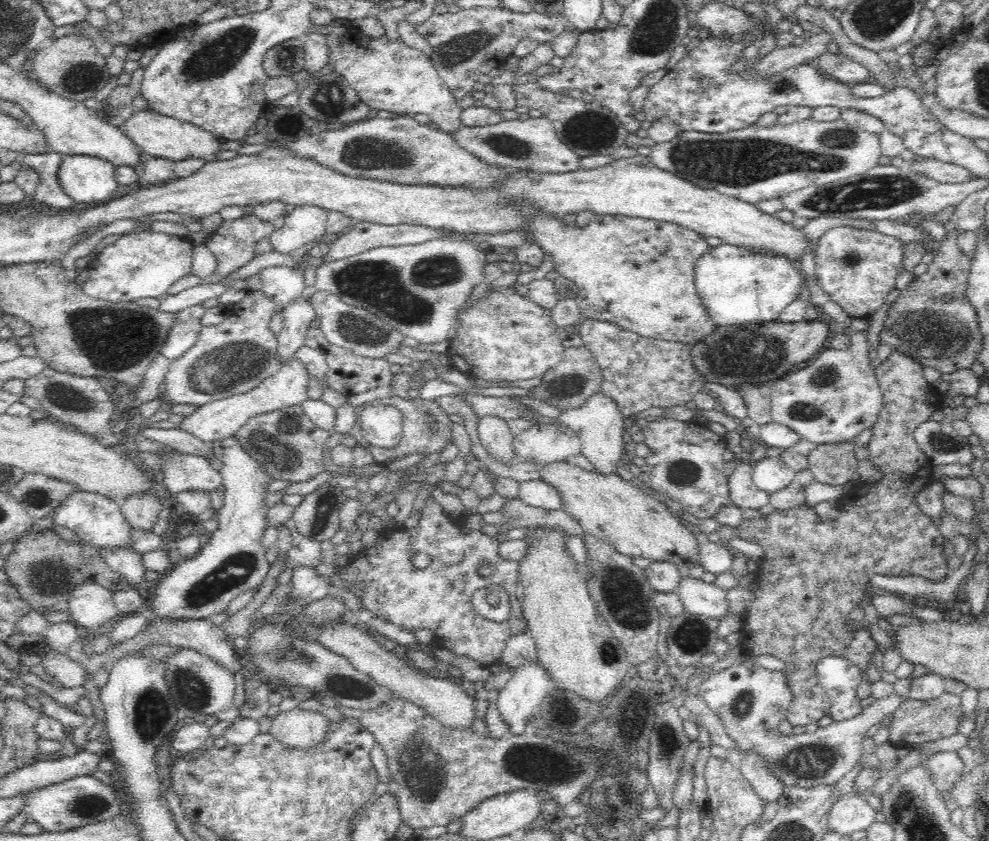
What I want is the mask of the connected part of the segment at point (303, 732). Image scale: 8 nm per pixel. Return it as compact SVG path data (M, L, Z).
M301 709L280 711L271 721L269 732L290 748L310 748L324 740L329 720L319 712Z

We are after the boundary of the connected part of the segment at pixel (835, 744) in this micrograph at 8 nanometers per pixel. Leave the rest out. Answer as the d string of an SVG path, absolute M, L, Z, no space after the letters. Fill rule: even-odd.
M748 660L738 666L707 671L697 689L712 713L719 718L723 731L729 732L741 750L763 754L773 774L781 778L786 787L810 789L817 785L834 785L858 765L863 753L863 742L868 738L866 732L874 724L880 723L884 716L894 714L902 703L894 693L887 698L877 699L850 720L833 721L814 732L805 731L786 737L778 731L778 726L782 720L787 720L793 694L784 670L766 669Z

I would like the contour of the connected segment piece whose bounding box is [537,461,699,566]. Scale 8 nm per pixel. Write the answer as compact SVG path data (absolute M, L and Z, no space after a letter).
M561 461L561 462L552 462L552 463L543 463L542 465L538 465L538 469L541 470L540 480L548 483L548 485L554 487L558 494L560 495L560 501L562 501L561 508L562 510L566 511L572 520L576 521L578 525L580 525L580 529L582 529L583 534L590 535L612 547L616 552L629 557L630 559L634 558L648 558L648 560L653 561L668 561L673 562L674 564L682 564L686 563L690 566L699 564L698 562L698 542L696 541L695 530L691 529L688 525L685 524L682 518L673 514L673 512L665 505L664 500L654 495L652 492L643 491L640 486L639 482L631 482L625 481L620 477L616 472L610 474L600 474L596 471L590 472L589 470L584 470L580 466L576 466L572 464L570 461Z

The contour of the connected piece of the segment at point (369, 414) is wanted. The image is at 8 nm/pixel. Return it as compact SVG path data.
M374 403L361 412L358 425L372 446L394 449L403 431L403 416L396 407Z

